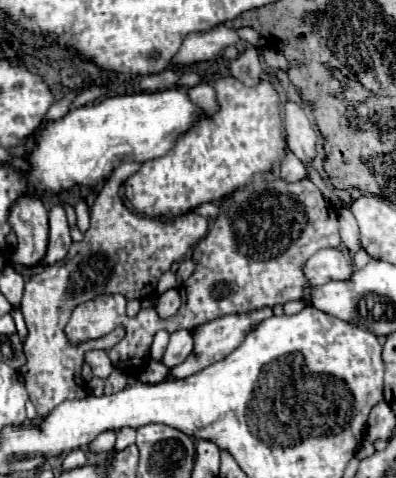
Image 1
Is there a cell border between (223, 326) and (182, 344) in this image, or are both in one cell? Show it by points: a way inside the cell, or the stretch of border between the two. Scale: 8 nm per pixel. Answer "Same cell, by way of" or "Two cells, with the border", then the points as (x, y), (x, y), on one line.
Two cells, with the border (170, 369), (173, 369), (176, 365), (182, 364), (190, 356), (190, 353), (193, 353), (193, 337), (191, 330)

